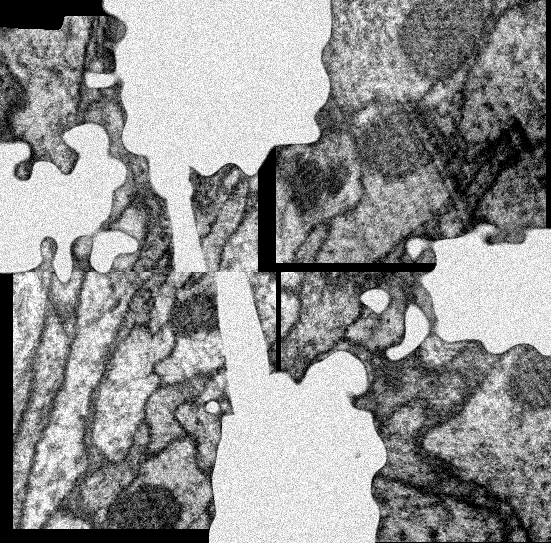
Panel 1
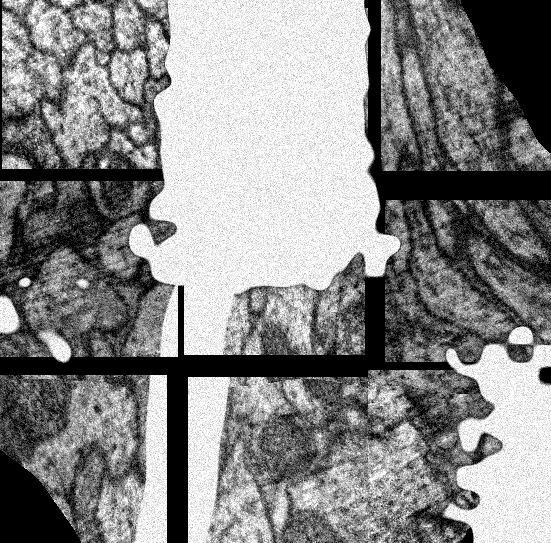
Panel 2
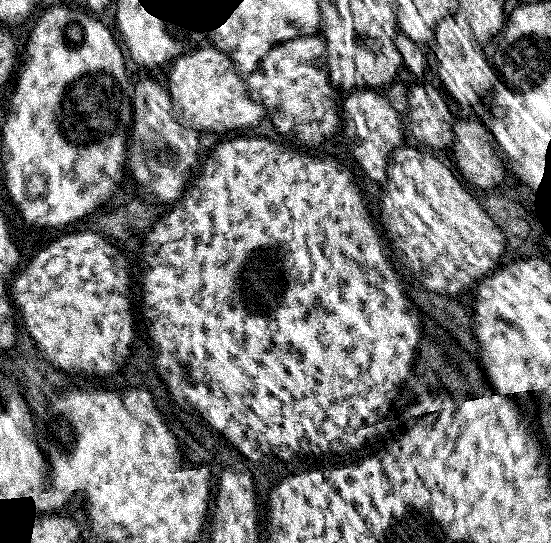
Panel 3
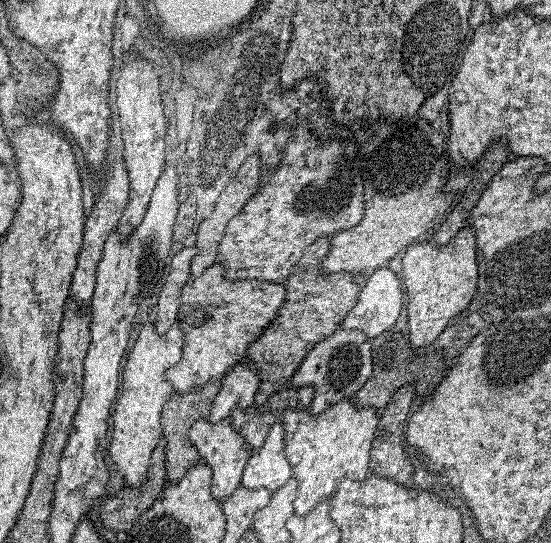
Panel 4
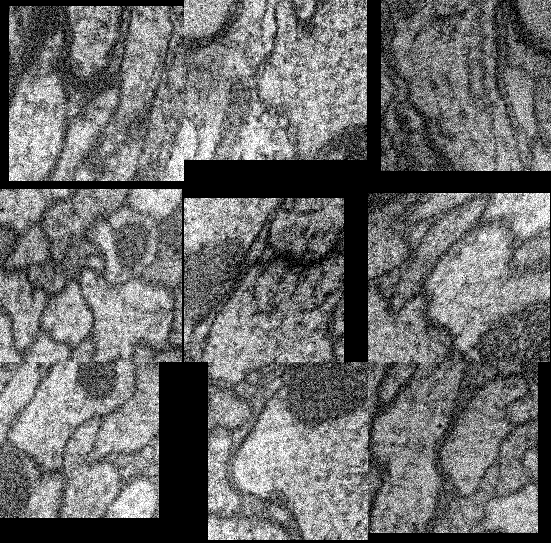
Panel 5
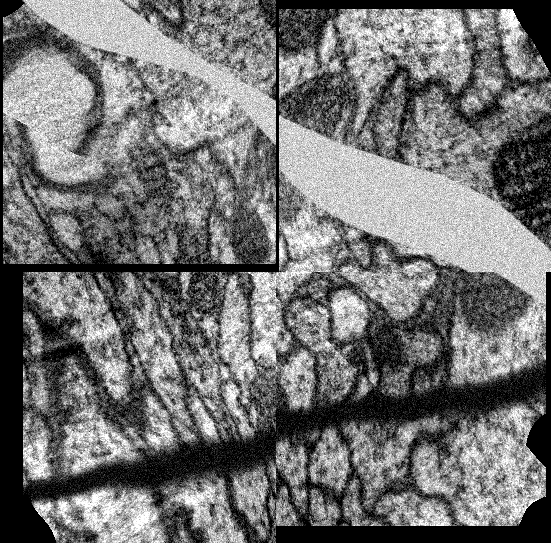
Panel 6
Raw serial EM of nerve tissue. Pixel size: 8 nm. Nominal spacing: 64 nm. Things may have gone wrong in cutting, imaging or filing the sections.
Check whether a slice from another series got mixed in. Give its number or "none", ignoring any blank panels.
3

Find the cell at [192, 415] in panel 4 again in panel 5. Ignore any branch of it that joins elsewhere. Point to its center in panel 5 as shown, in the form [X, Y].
[525, 437]

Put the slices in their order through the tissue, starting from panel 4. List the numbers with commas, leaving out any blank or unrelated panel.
4, 1, 2, 6, 5

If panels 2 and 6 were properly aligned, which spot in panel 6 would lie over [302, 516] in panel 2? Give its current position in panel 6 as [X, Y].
[302, 37]

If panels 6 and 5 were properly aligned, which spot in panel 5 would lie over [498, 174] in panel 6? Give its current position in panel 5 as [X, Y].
[490, 324]

